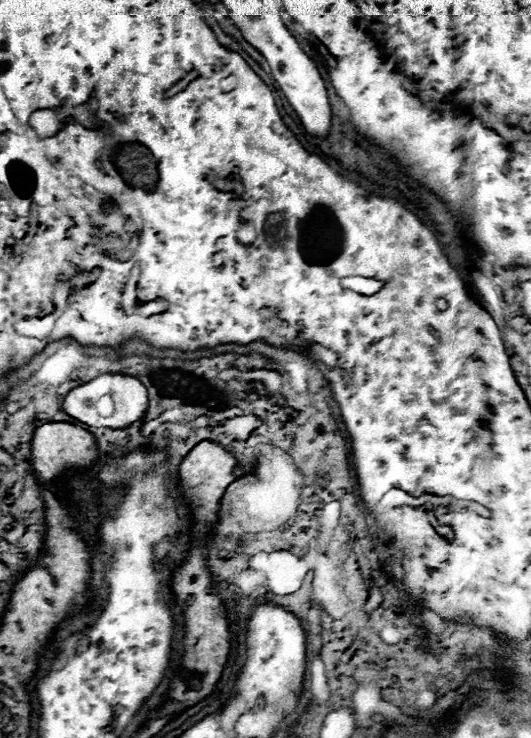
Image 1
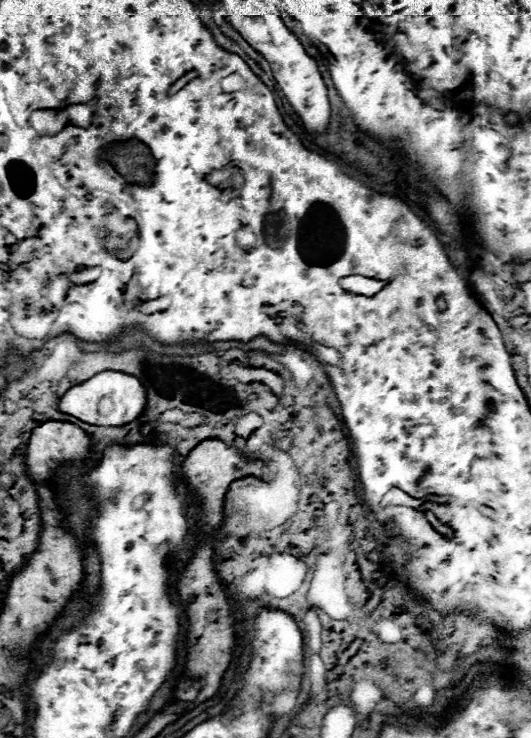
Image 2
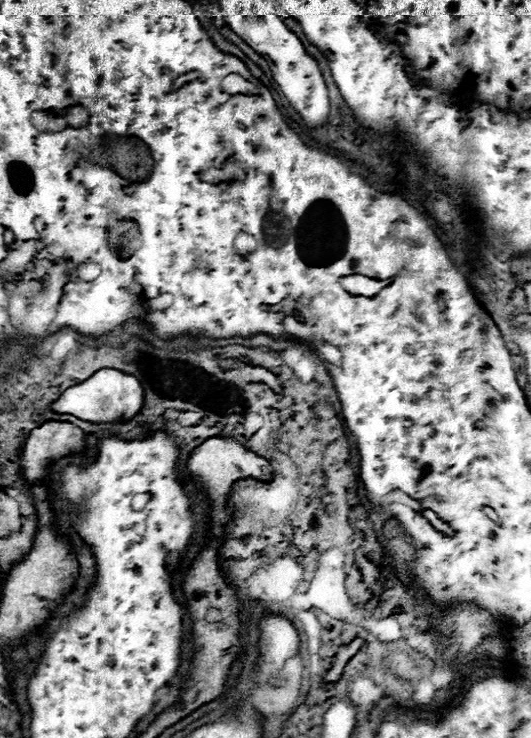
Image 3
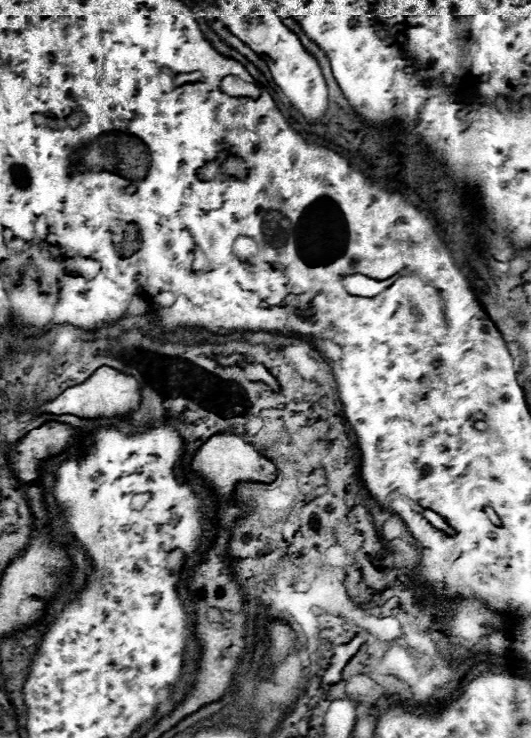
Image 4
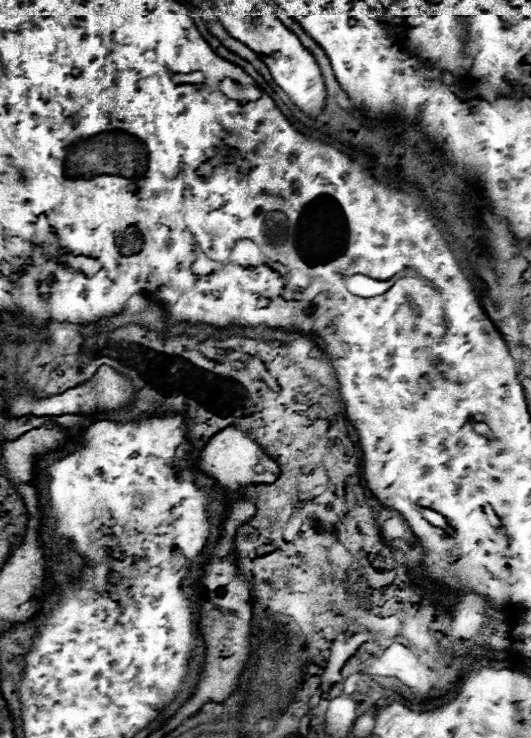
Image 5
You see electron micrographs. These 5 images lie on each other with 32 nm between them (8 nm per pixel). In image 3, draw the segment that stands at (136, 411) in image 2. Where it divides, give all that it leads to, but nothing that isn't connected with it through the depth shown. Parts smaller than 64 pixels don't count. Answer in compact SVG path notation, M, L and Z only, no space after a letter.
M102 368L82 384L68 388L50 408L54 412L72 414L88 422L122 422L130 420L142 408L142 402L144 402L144 388L134 376L124 374L120 370Z

